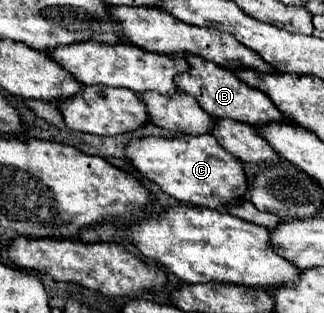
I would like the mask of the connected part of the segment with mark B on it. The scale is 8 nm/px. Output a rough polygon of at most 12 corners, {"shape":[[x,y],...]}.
{"shape":[[185,58],[177,78],[209,116],[249,126],[285,120],[231,70]]}

